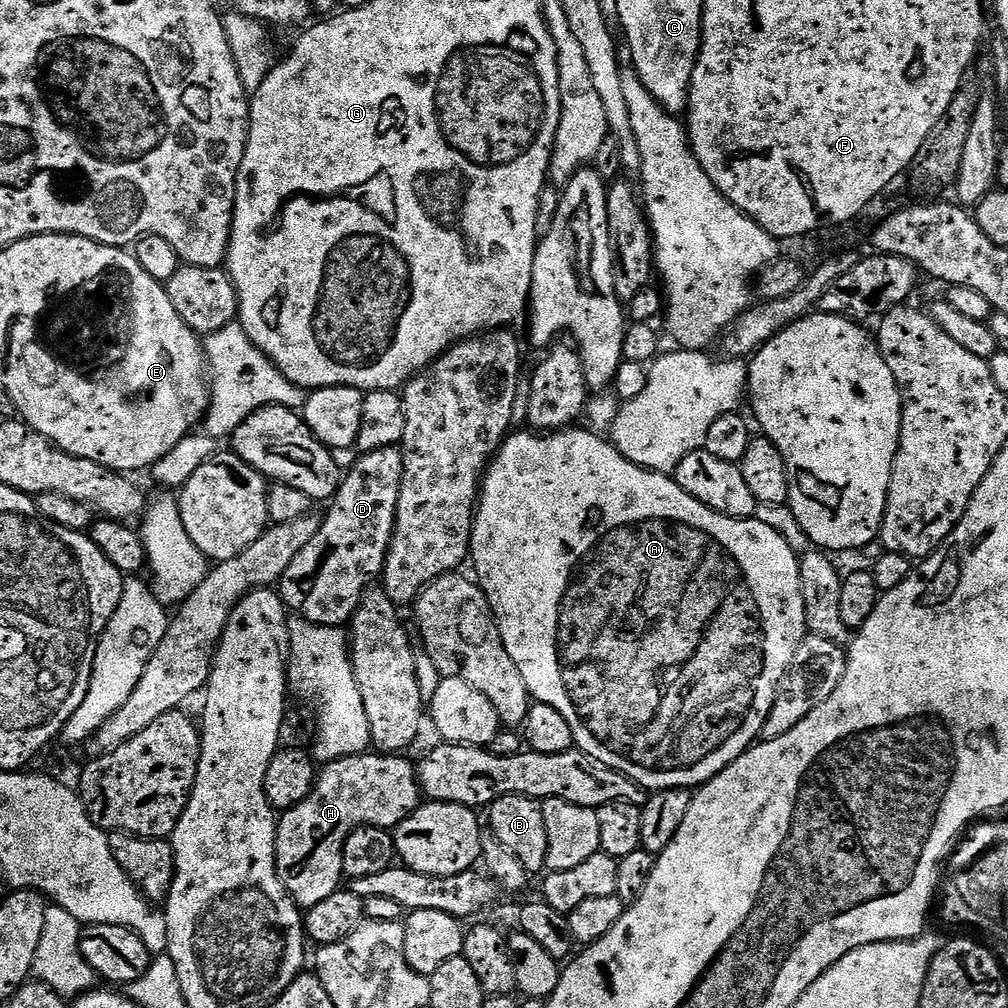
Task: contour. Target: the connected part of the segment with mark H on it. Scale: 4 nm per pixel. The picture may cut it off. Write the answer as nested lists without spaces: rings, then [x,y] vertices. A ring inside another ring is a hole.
[[[361,754],[329,760],[319,769],[311,794],[279,817],[276,873],[297,908],[313,908],[330,898],[330,894],[341,891],[345,879],[342,846],[352,831],[363,824],[395,829],[420,807],[418,768],[404,756],[407,755]]]

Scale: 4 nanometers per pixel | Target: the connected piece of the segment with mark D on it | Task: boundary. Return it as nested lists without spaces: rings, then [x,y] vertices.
[[[399,447],[383,448],[357,455],[352,469],[343,473],[340,488],[327,505],[328,513],[323,513],[318,534],[286,566],[286,574],[280,579],[278,591],[285,605],[297,617],[312,624],[325,624],[328,628],[347,625],[358,606],[364,600],[365,592],[377,583],[383,573],[388,557],[388,547],[396,525],[398,494],[402,486],[402,454]]]

